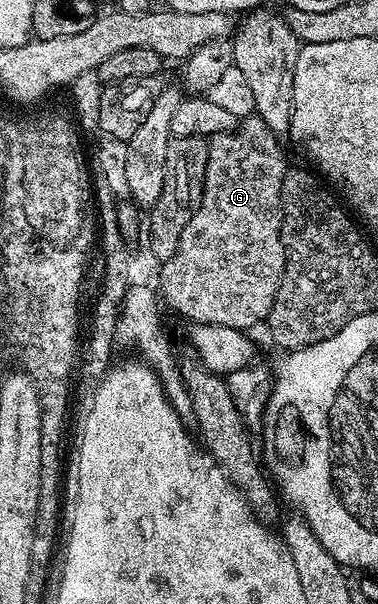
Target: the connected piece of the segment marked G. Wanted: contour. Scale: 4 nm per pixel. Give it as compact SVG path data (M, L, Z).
M256 115L244 118L237 128L230 133L220 133L208 138L209 150L207 151L205 186L203 187L201 202L191 219L191 223L187 223L187 227L183 227L183 235L179 239L179 247L175 251L175 255L171 255L171 259L167 259L160 266L162 293L160 293L160 296L163 298L163 301L163 296L165 296L166 303L175 312L182 313L191 323L218 325L219 327L231 327L232 329L249 331L252 330L252 325L257 325L260 321L262 324L269 316L271 307L275 303L275 295L279 291L279 283L283 279L283 271L285 270L285 248L281 238L281 192L283 191L283 179L285 178L287 162L285 162L285 153L281 150L281 145L277 141L280 141L278 134L273 133L271 127L267 127L267 123L263 123L263 119Z

